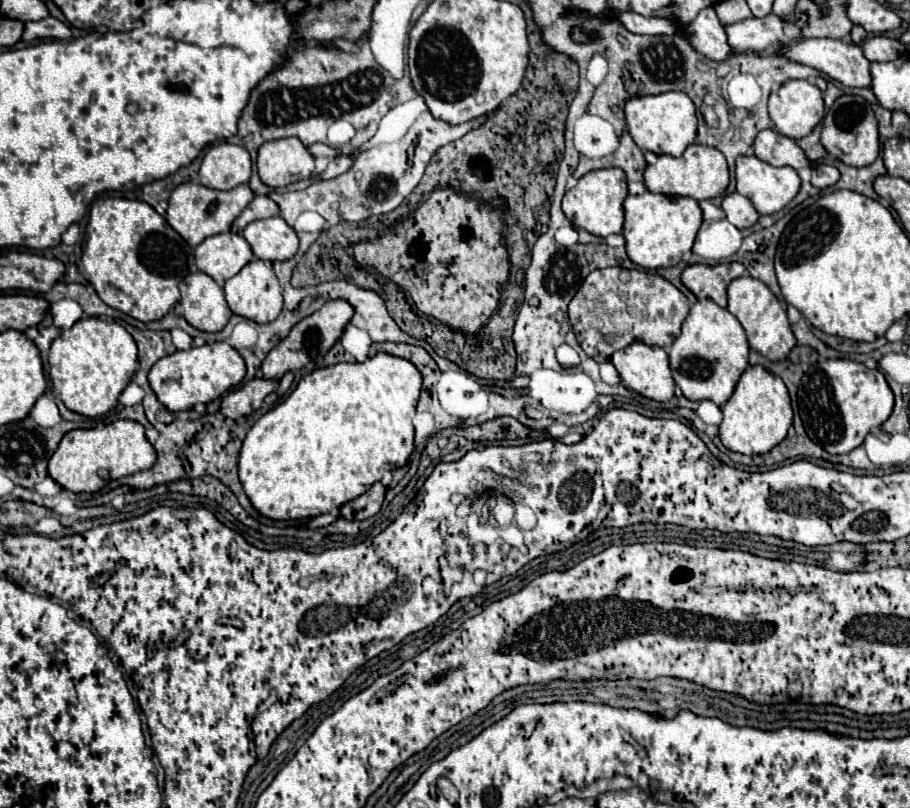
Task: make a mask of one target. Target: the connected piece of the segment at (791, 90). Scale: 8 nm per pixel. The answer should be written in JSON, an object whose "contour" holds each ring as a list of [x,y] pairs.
{"contour":[[[791,79],[769,95],[769,115],[775,129],[791,139],[801,139],[823,119],[823,95],[819,87]]]}

